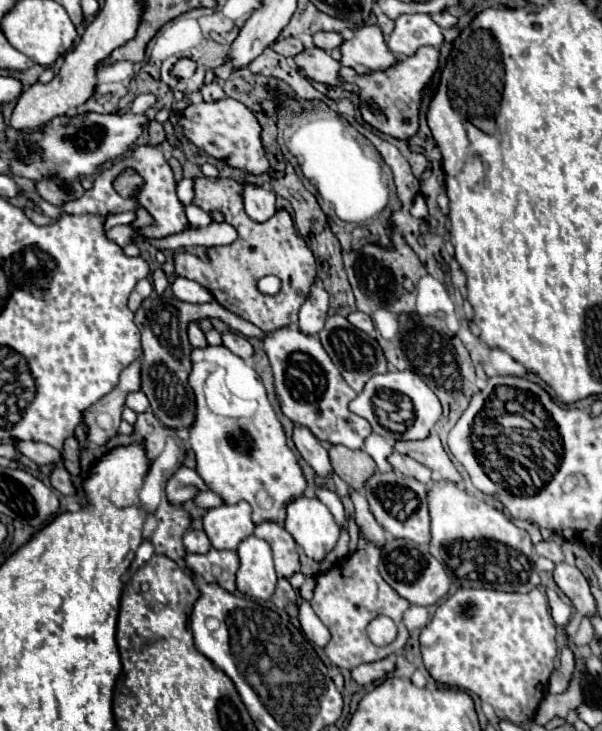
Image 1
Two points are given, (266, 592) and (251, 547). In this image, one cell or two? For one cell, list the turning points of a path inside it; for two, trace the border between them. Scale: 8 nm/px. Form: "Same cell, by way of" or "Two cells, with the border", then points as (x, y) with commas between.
Same cell, by way of (265, 593), (246, 575)

